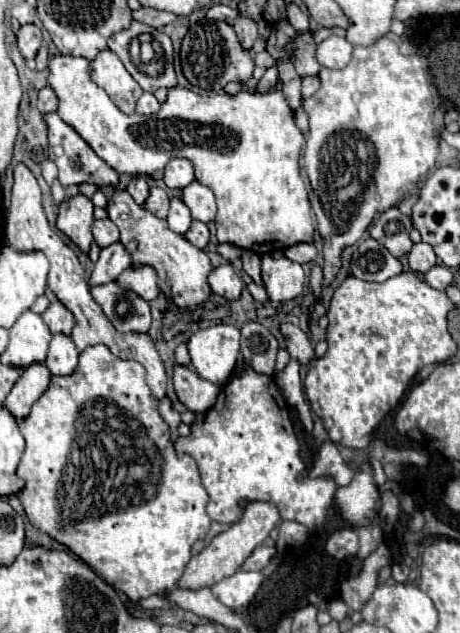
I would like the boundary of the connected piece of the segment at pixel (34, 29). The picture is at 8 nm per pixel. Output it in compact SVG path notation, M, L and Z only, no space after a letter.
M26 24L16 32L18 38L18 48L24 58L34 58L40 44L42 44L42 32L36 24Z

